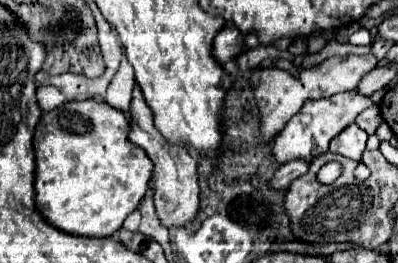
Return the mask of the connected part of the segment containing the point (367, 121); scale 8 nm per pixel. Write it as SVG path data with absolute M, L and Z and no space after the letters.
M378 106L368 108L368 110L364 110L364 112L360 112L360 114L356 116L356 124L358 124L364 132L368 132L368 134L374 134L376 128L380 126L380 122L382 122L382 116L380 116Z

